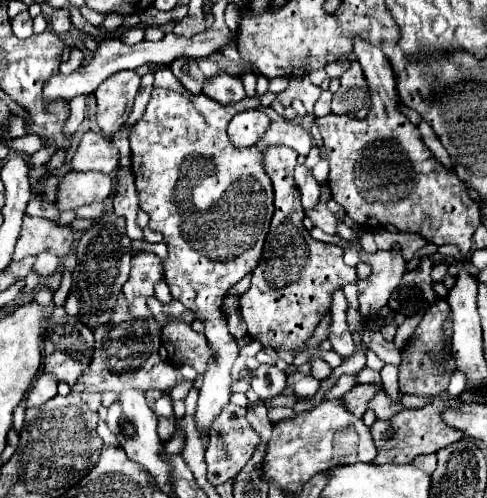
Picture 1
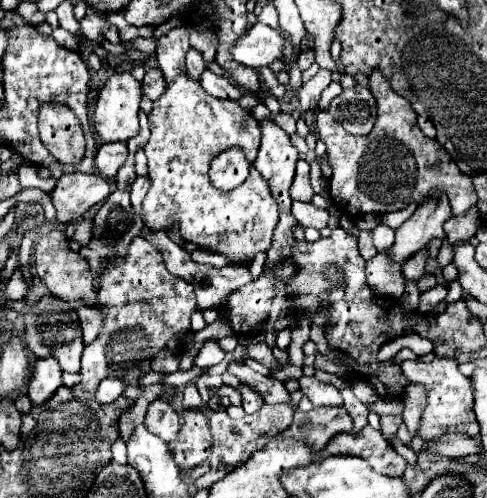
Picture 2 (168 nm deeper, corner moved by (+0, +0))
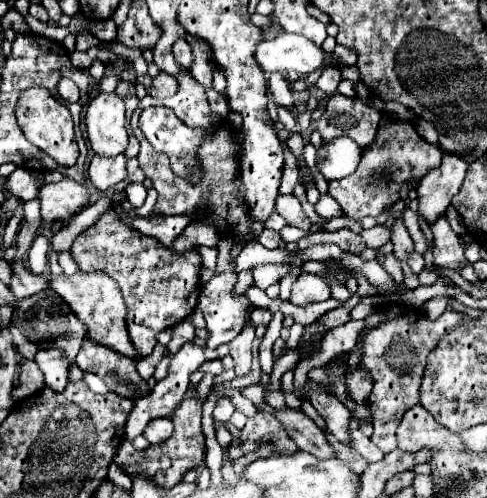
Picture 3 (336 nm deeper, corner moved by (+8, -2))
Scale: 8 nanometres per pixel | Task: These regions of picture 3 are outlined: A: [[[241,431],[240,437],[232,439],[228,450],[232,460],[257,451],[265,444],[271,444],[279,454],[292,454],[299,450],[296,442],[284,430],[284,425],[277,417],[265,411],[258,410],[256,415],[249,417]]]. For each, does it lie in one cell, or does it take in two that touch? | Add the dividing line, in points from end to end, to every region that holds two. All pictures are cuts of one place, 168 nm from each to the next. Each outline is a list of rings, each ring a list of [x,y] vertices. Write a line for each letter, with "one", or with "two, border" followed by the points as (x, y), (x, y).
A: one

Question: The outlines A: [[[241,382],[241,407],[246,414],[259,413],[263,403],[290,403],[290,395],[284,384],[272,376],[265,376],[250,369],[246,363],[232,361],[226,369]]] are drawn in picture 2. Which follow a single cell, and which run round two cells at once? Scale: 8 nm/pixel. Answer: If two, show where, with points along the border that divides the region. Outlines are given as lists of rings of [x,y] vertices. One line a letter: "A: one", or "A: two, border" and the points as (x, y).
A: two, border (241, 383), (244, 382), (250, 386), (265, 401)

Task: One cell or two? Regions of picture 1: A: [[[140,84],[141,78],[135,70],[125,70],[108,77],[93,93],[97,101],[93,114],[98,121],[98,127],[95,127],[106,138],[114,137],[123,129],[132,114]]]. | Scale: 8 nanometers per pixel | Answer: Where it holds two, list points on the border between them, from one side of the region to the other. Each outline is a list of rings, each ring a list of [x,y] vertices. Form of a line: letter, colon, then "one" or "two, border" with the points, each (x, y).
A: one

